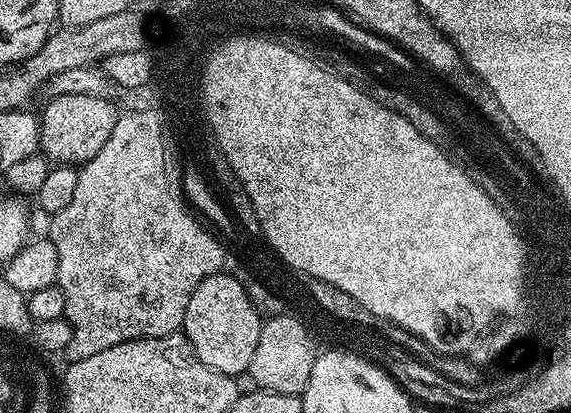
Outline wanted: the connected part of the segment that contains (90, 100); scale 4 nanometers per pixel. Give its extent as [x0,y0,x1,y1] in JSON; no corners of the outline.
[39,95,120,165]

